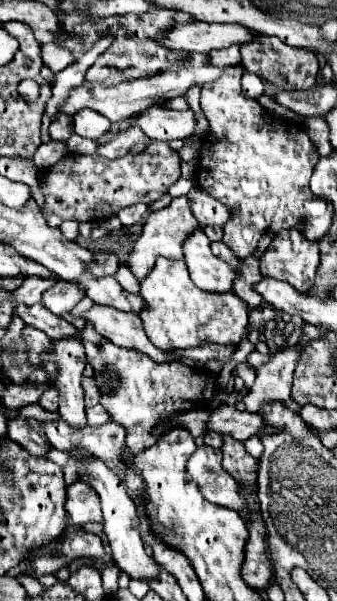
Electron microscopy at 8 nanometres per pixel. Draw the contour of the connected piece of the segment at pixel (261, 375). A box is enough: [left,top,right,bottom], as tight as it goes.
[242,345,303,413]

